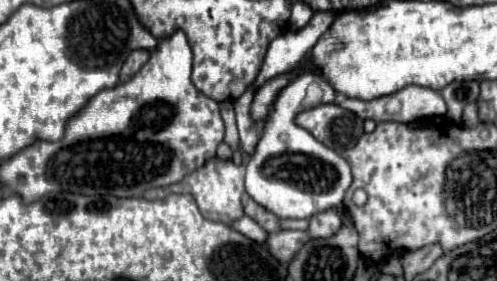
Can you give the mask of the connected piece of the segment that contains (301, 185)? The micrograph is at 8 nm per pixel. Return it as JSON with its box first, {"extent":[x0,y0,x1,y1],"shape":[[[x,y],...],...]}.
{"extent":[245,71,351,219],"shape":[[[311,71],[295,77],[277,97],[261,141],[247,163],[245,191],[267,211],[281,219],[309,219],[321,211],[335,209],[343,203],[345,191],[351,185],[349,163],[333,149],[319,143],[313,135],[295,135],[297,113],[317,107],[325,101],[333,101],[335,91],[325,85],[323,75]]]}

